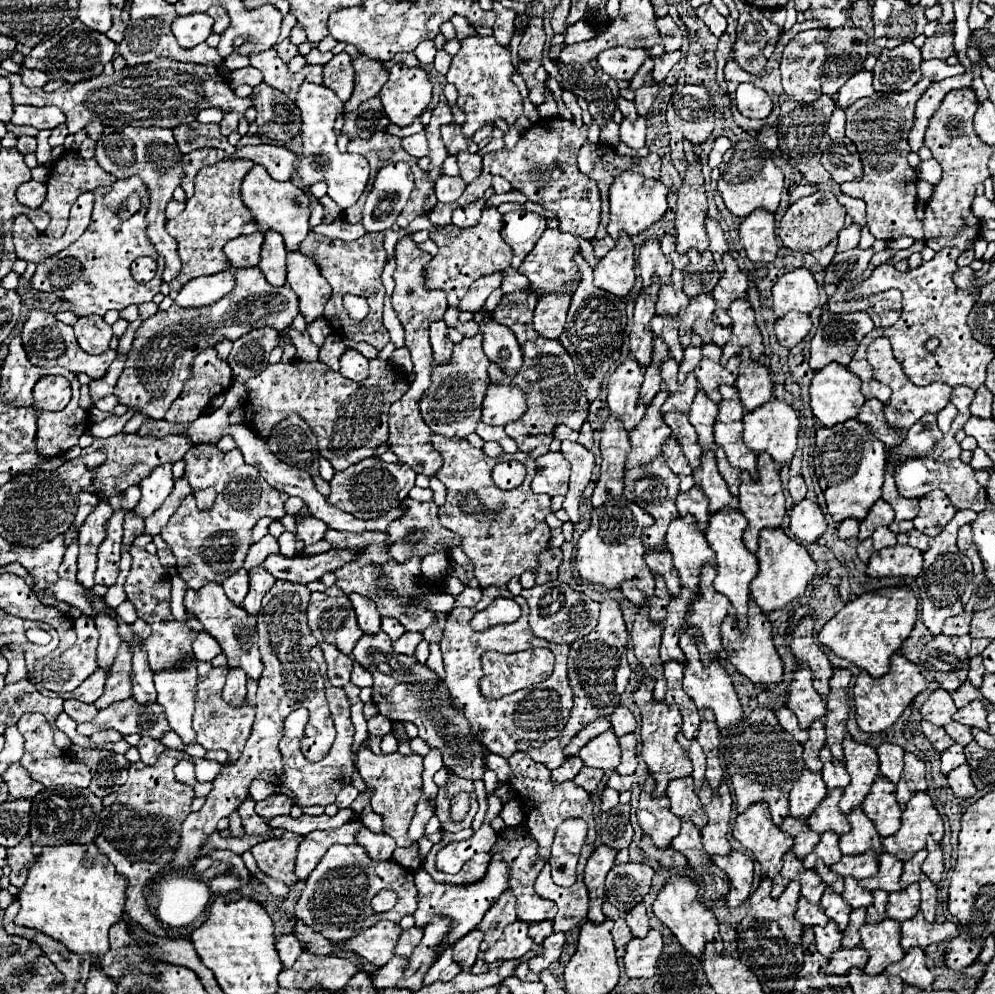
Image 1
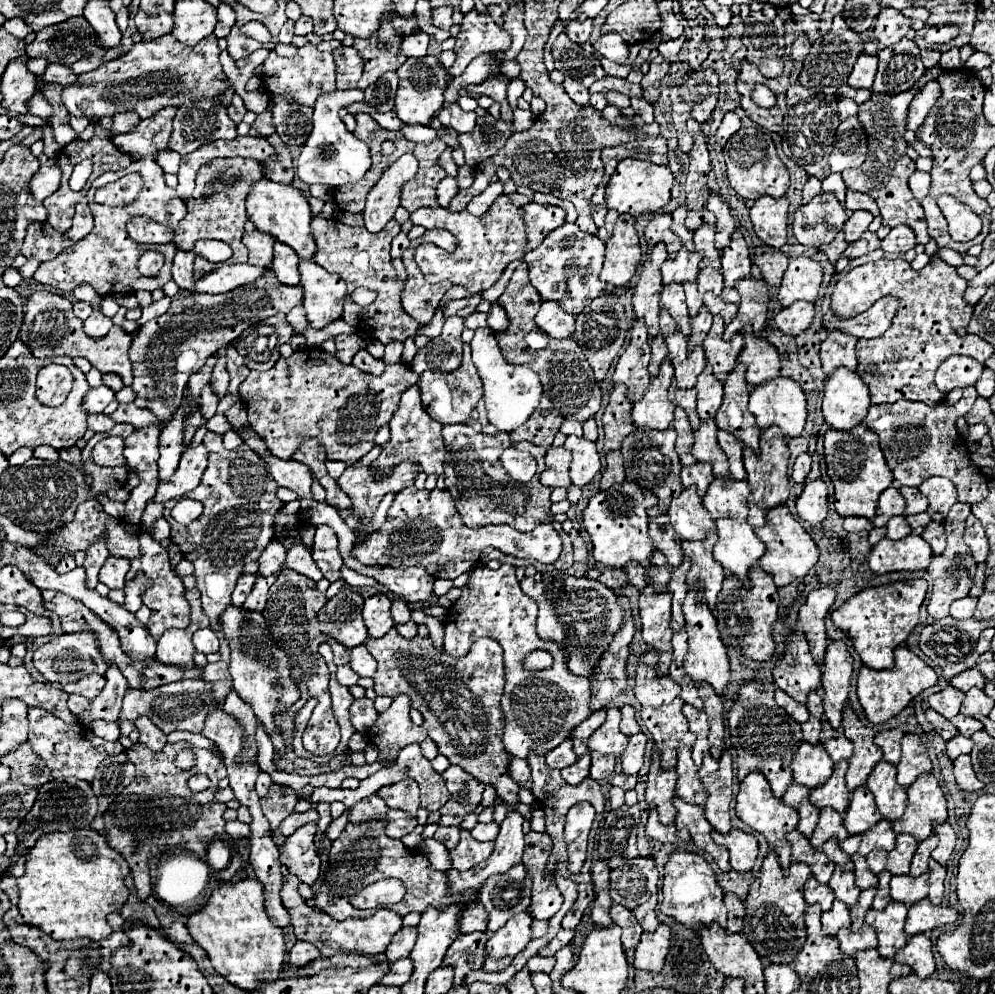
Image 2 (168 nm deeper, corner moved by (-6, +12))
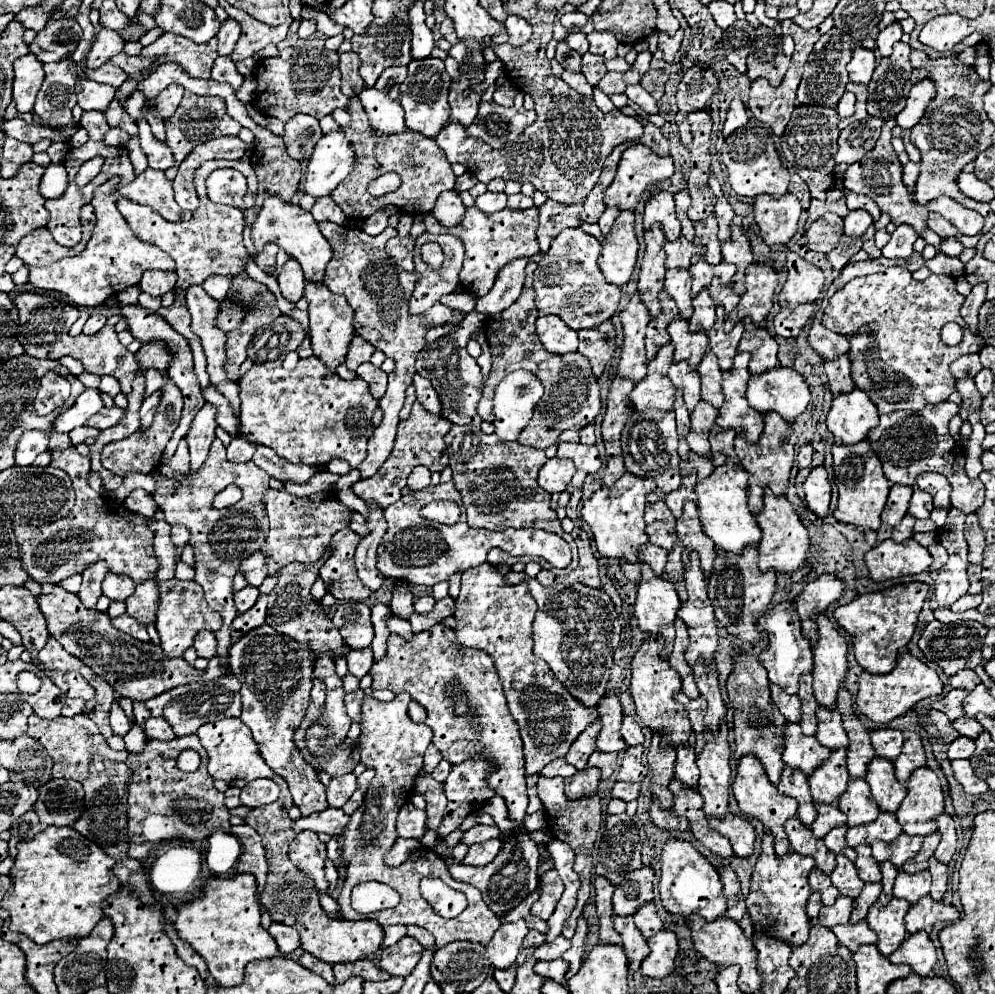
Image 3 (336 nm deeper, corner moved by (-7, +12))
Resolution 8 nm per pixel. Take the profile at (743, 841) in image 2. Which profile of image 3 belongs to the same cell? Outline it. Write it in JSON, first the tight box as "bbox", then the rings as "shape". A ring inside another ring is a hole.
{"bbox":[708,813,756,857],"shape":[[[728,813],[722,821],[710,817],[708,823],[710,823],[710,827],[714,831],[718,831],[720,835],[724,835],[724,837],[730,839],[736,857],[750,857],[752,855],[756,831],[754,831],[754,827],[744,817]]]}

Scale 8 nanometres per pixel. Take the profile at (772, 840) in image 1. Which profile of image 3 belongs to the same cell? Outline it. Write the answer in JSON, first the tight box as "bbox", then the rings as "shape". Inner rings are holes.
{"bbox":[732,755,798,855],"shape":[[[746,755],[740,759],[738,769],[736,769],[736,779],[732,785],[734,797],[738,801],[738,807],[742,811],[742,815],[746,817],[756,817],[758,821],[762,821],[762,825],[774,835],[774,845],[776,845],[776,855],[786,855],[790,851],[790,843],[784,831],[784,823],[792,817],[796,817],[798,813],[798,803],[792,797],[784,797],[776,791],[776,787],[768,781],[766,771],[762,767],[762,763],[754,757],[754,755]]]}

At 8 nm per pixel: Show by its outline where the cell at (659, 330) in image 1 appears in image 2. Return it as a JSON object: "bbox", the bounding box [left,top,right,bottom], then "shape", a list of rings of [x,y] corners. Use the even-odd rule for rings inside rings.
{"bbox":[661,283,691,337],"shape":[[[671,283],[671,287],[663,287],[661,291],[661,305],[673,315],[673,319],[677,321],[679,329],[689,337],[691,331],[691,319],[687,313],[687,305],[685,305],[685,293],[683,293],[683,285],[681,283]]]}

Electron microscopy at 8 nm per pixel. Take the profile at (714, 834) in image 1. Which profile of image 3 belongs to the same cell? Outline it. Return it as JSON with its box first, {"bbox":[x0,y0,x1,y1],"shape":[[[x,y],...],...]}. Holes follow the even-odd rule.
{"bbox":[696,723,730,819],"shape":[[[722,723],[718,735],[706,731],[706,745],[696,757],[700,769],[698,793],[704,799],[704,811],[708,817],[722,819],[728,813],[730,795],[730,743],[728,729]]]}

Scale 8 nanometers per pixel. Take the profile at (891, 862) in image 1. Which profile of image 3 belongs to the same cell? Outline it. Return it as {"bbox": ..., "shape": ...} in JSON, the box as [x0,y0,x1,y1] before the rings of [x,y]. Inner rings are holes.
{"bbox":[872,835,922,867],"shape":[[[898,835],[898,839],[894,843],[884,843],[884,841],[874,841],[872,843],[872,857],[878,863],[890,861],[896,867],[902,867],[908,859],[912,859],[922,847],[922,837],[918,835]]]}

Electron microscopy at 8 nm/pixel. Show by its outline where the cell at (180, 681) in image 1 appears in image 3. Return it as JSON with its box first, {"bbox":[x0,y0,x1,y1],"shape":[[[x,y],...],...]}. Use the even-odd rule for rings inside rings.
{"bbox":[156,579,216,657],"shape":[[[168,579],[160,581],[160,603],[156,611],[156,629],[160,635],[160,647],[166,657],[182,657],[188,647],[194,645],[194,637],[202,629],[216,631],[216,613],[204,603],[204,591],[196,581],[180,581]]]}

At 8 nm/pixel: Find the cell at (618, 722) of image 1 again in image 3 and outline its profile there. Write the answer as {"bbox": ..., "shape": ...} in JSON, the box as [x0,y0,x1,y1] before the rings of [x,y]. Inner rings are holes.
{"bbox":[622,715,644,747],"shape":[[[626,715],[624,721],[622,721],[622,737],[624,737],[626,745],[630,745],[630,747],[644,743],[642,729],[640,729],[640,725],[630,715]]]}

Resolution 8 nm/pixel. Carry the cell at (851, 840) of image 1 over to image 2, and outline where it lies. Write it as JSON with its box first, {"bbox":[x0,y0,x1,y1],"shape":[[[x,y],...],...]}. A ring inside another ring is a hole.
{"bbox":[843,787,881,835],"shape":[[[859,787],[859,789],[851,791],[849,809],[847,809],[845,817],[843,817],[847,833],[849,835],[857,835],[861,831],[867,831],[879,819],[881,819],[881,813],[875,807],[873,793],[867,787]]]}

